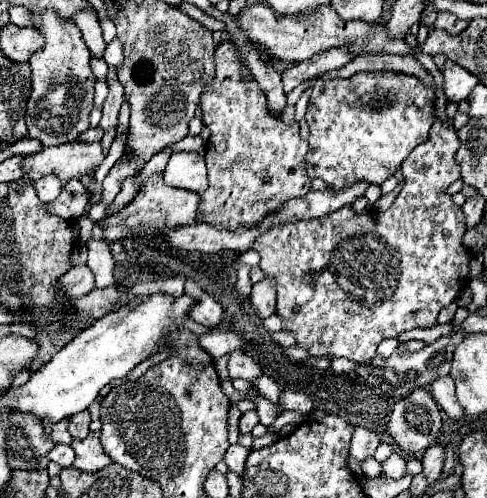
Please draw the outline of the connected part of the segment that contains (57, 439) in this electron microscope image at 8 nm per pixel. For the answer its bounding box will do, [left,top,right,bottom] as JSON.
[45,421,73,445]

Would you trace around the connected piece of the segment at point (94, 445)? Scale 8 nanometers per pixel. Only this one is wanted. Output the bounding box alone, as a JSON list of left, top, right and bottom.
[71,433,113,473]

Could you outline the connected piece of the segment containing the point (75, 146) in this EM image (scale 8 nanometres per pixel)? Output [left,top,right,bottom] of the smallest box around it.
[21,143,103,183]

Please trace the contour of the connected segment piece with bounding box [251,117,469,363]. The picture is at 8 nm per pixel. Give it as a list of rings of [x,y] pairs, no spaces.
[[[435,117],[435,123],[433,123],[433,129],[429,131],[427,143],[417,145],[409,153],[409,157],[405,159],[405,163],[401,165],[401,171],[403,171],[403,177],[405,177],[405,185],[403,185],[401,193],[397,195],[395,203],[387,211],[379,213],[379,211],[371,209],[367,213],[355,213],[351,205],[345,205],[345,207],[341,207],[335,213],[329,213],[325,217],[301,219],[301,221],[273,225],[271,229],[267,229],[265,233],[261,233],[253,241],[253,247],[251,249],[261,255],[259,267],[263,269],[265,277],[269,277],[269,279],[275,281],[275,287],[277,287],[277,315],[283,319],[285,329],[293,333],[293,337],[297,341],[297,347],[305,349],[311,357],[345,357],[345,359],[355,361],[355,363],[365,363],[365,361],[369,361],[369,357],[375,355],[375,349],[377,349],[377,345],[383,339],[389,339],[389,337],[391,339],[397,339],[405,331],[411,331],[411,329],[427,329],[427,327],[437,325],[439,311],[445,305],[449,305],[451,301],[455,301],[457,293],[465,287],[463,275],[469,273],[469,249],[465,249],[463,243],[461,243],[461,237],[465,233],[465,223],[463,223],[465,221],[465,215],[461,213],[461,207],[457,207],[451,201],[451,195],[447,193],[449,183],[453,183],[453,181],[459,179],[459,163],[455,161],[457,149],[459,149],[459,137],[457,137],[455,129],[449,127],[449,123],[445,119]]]

